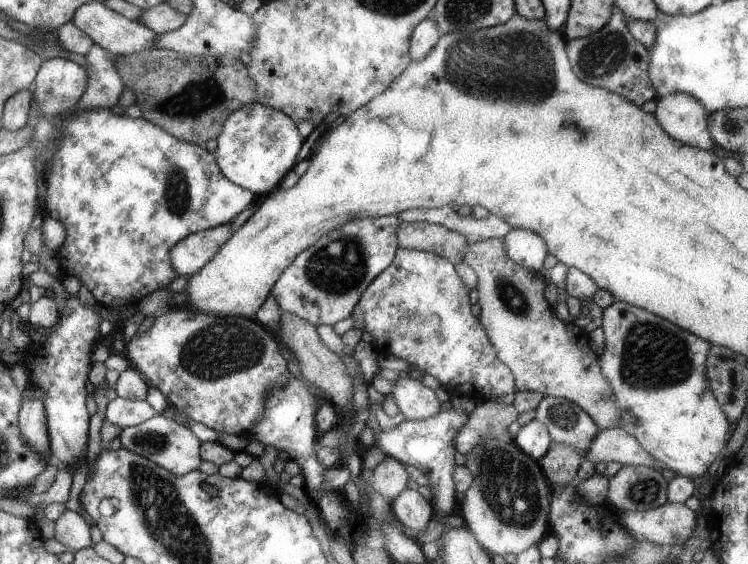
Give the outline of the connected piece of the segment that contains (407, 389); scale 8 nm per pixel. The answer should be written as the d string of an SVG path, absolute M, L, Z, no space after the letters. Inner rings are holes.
M410 377L394 381L394 388L387 396L395 400L400 413L407 420L426 420L442 410L443 403L438 400L435 391Z

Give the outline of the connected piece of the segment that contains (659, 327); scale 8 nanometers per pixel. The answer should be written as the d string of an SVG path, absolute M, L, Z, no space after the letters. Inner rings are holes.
M617 301L604 309L604 316L602 318L602 331L605 337L605 346L602 355L599 356L599 366L603 372L603 377L606 377L611 382L614 390L616 401L620 413L619 426L634 436L639 444L650 453L651 456L659 462L663 462L666 467L682 477L687 477L688 480L695 480L696 478L704 477L708 472L710 464L720 458L720 452L726 448L730 434L732 434L732 426L730 426L730 418L724 413L723 406L718 404L718 400L714 398L714 394L709 389L709 381L706 378L706 360L708 358L708 350L710 350L710 342L702 340L694 333L685 332L682 328L678 328L670 321L664 320L663 317L655 316L654 313L647 312L646 309L636 307L635 305L627 304L623 301Z

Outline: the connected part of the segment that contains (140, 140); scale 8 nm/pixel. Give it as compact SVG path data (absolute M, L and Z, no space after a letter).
M71 110L67 115L53 122L54 129L58 132L56 137L56 152L50 158L52 166L46 172L46 212L45 216L53 220L62 222L66 230L64 244L55 252L60 271L64 277L75 276L86 286L90 294L96 300L95 302L106 308L134 307L138 302L156 290L166 288L174 278L179 274L171 262L172 248L180 243L180 240L187 239L192 234L212 230L224 224L232 223L238 215L254 206L255 194L247 189L234 185L230 180L223 176L222 170L216 161L215 154L208 152L205 146L190 144L187 141L180 141L178 137L171 136L166 130L159 125L152 124L151 121L144 118L130 118L122 114L114 114L112 110L96 110L96 112L76 112Z

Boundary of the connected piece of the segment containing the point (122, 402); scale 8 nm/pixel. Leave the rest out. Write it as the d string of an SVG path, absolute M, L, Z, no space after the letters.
M117 397L108 404L105 420L126 429L143 424L146 420L160 416L160 414L165 415L166 411L156 411L146 400L129 400Z

